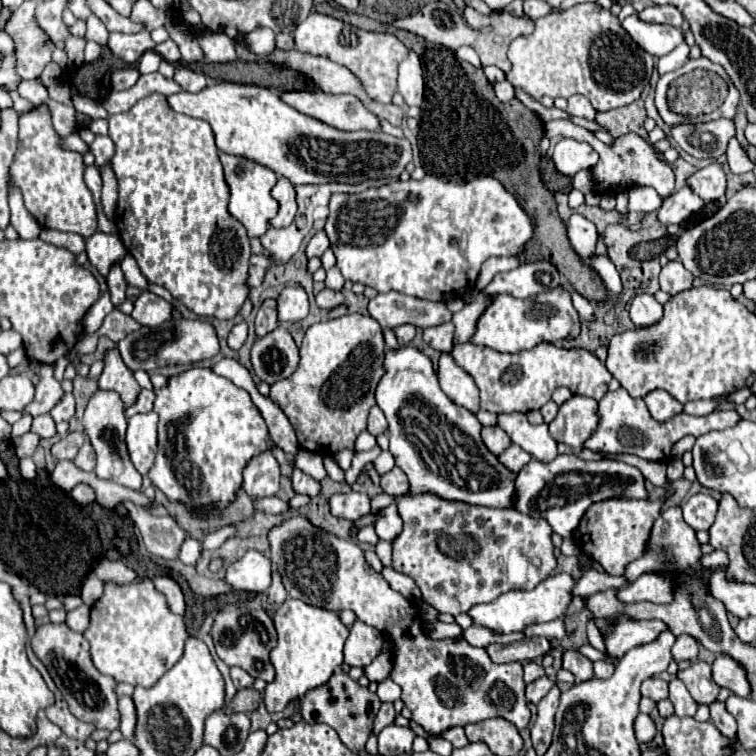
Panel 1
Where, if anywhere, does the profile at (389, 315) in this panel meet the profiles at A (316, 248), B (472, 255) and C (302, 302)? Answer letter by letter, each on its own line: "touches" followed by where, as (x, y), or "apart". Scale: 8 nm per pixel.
A: apart
B: touches (412, 296)
C: apart

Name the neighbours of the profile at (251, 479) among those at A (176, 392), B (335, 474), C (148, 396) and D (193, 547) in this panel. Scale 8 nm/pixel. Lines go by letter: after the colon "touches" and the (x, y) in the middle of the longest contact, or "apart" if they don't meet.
A: touches (248, 462)
B: apart
C: apart
D: apart

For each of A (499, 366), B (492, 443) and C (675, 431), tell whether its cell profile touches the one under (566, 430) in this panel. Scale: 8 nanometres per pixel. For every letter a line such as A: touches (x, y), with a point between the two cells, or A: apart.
A: touches (585, 396)
B: apart
C: touches (597, 425)

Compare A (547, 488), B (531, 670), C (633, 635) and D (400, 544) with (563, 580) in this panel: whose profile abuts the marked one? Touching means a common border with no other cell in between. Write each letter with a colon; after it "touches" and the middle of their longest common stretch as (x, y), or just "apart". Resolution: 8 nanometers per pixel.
A: apart
B: apart
C: apart
D: touches (509, 591)

